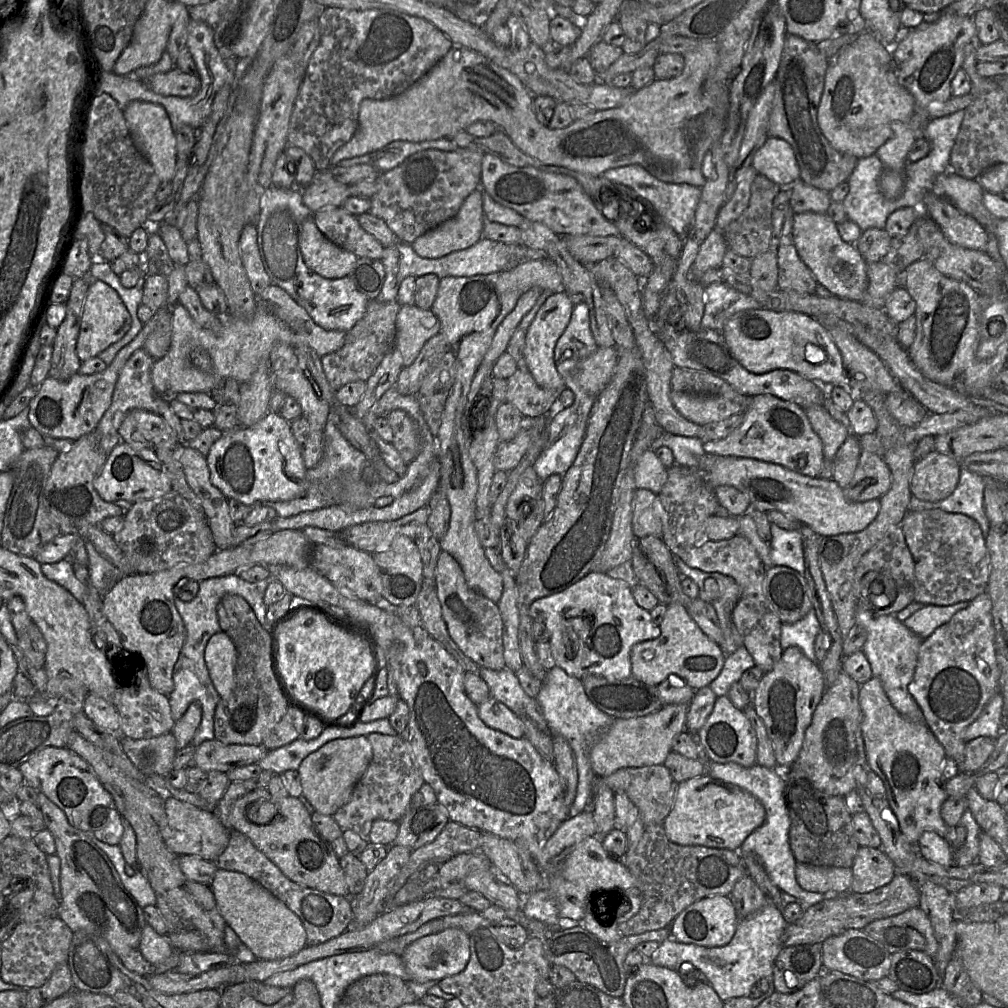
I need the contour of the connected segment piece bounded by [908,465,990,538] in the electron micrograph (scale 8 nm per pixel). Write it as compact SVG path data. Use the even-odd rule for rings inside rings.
M960 465L960 478L957 487L947 498L929 502L911 496L908 512L918 510L940 509L950 513L962 514L975 520L984 536L990 529L983 503L985 477Z

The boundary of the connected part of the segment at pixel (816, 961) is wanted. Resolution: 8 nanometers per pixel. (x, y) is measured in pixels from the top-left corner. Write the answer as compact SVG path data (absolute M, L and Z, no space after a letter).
M798 944L785 947L778 954L773 968L774 989L790 994L824 972L822 944Z

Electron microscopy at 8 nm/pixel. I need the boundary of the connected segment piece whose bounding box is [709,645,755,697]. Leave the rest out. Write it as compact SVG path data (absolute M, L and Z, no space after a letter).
M745 647L737 649L725 657L723 668L719 675L710 683L709 687L719 696L727 696L732 684L738 682L747 669L753 667L755 662Z

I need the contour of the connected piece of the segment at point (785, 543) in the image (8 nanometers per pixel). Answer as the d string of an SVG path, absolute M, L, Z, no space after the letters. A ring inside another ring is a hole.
M771 524L770 528L770 557L773 564L787 566L803 574L805 564L801 530L785 530L775 524Z

